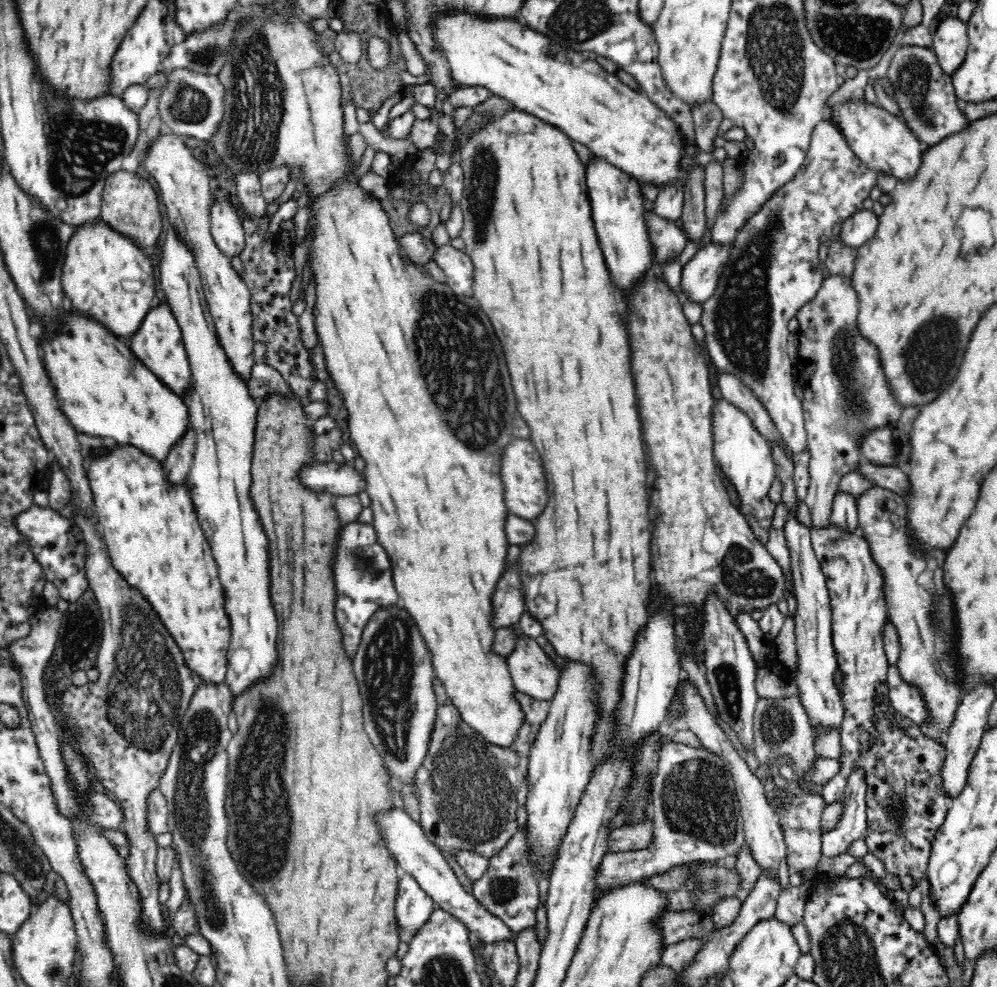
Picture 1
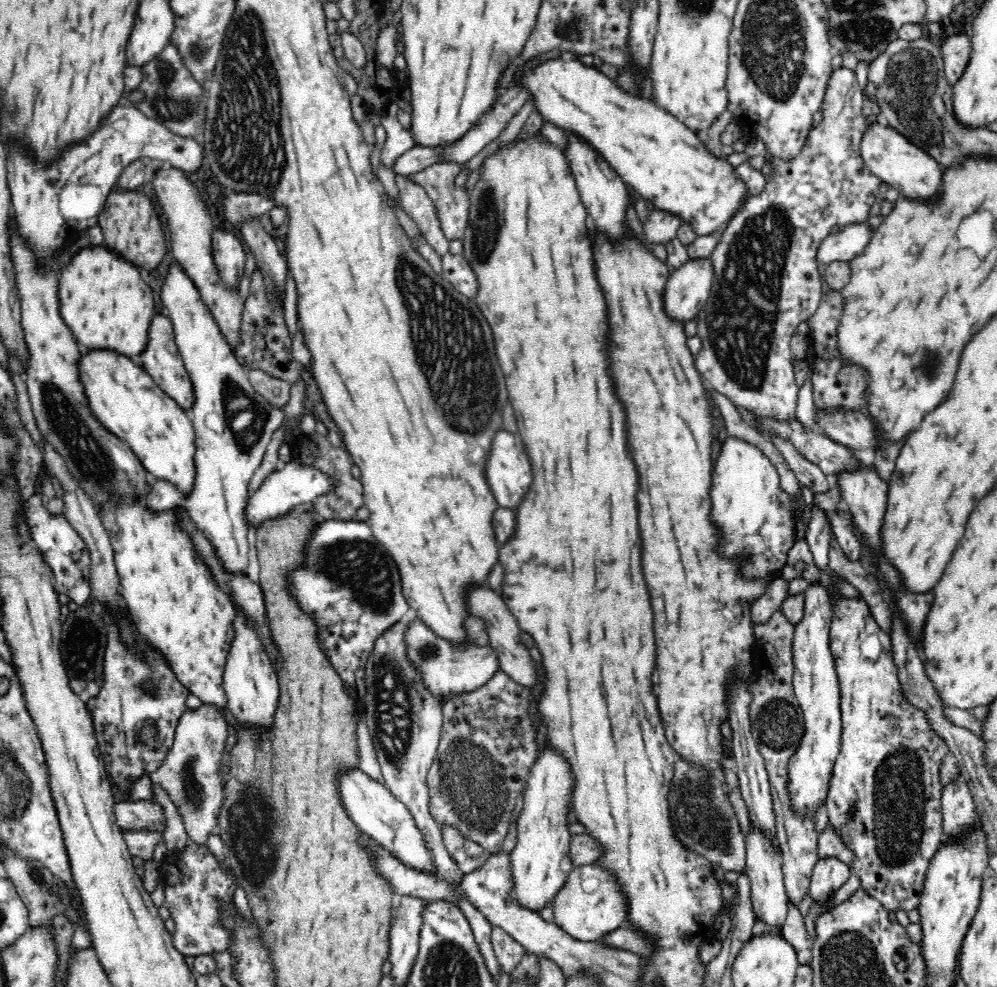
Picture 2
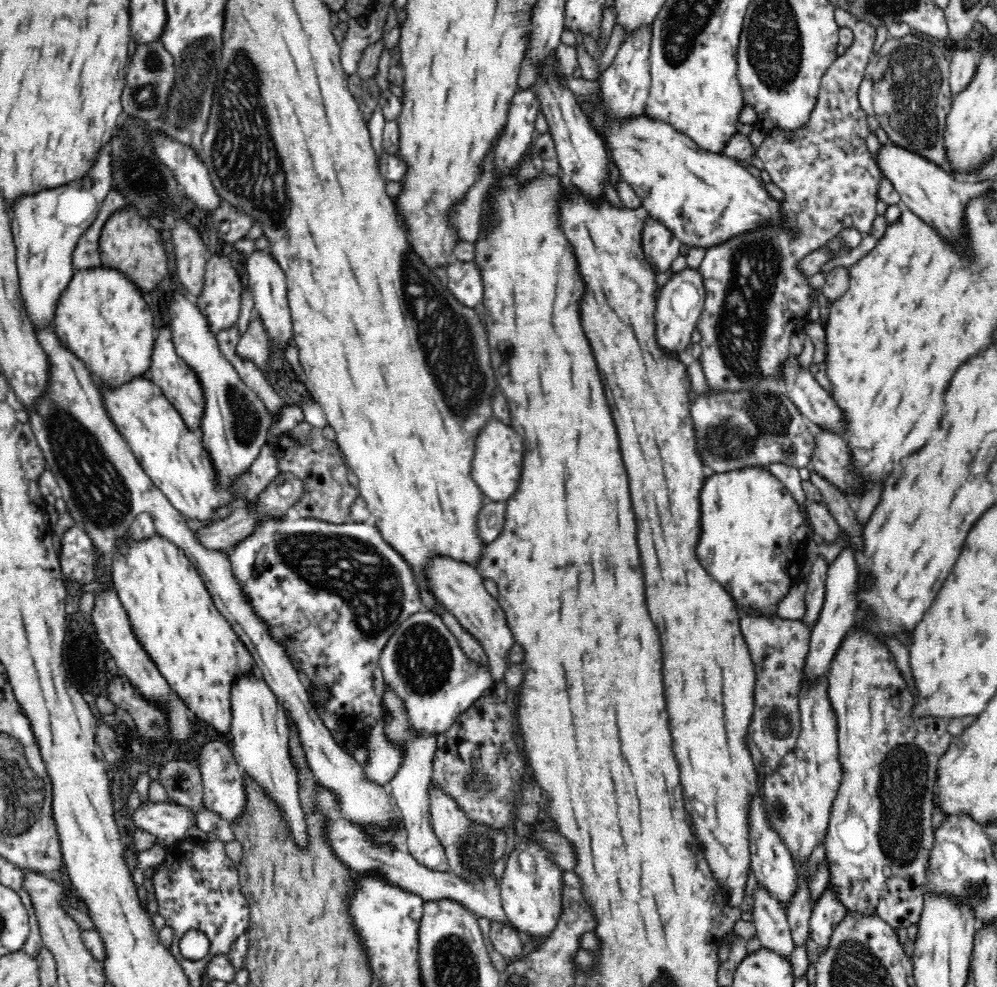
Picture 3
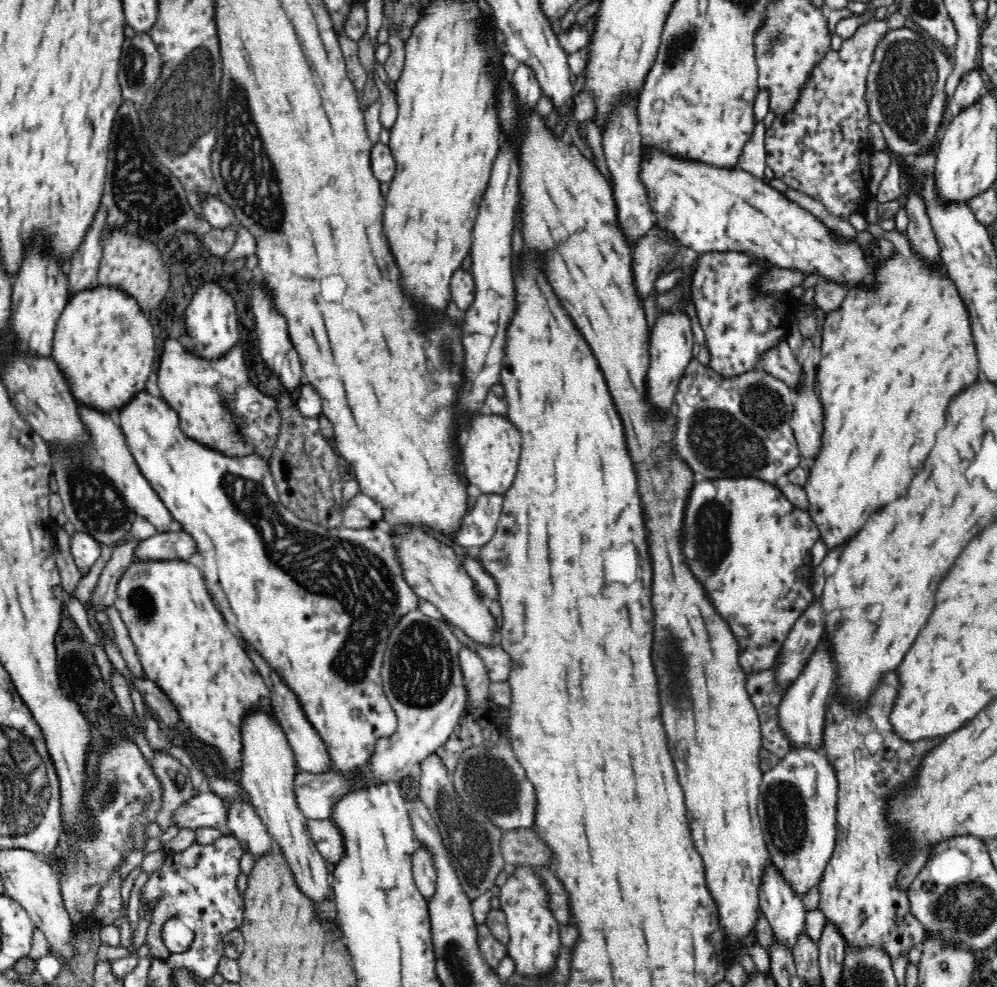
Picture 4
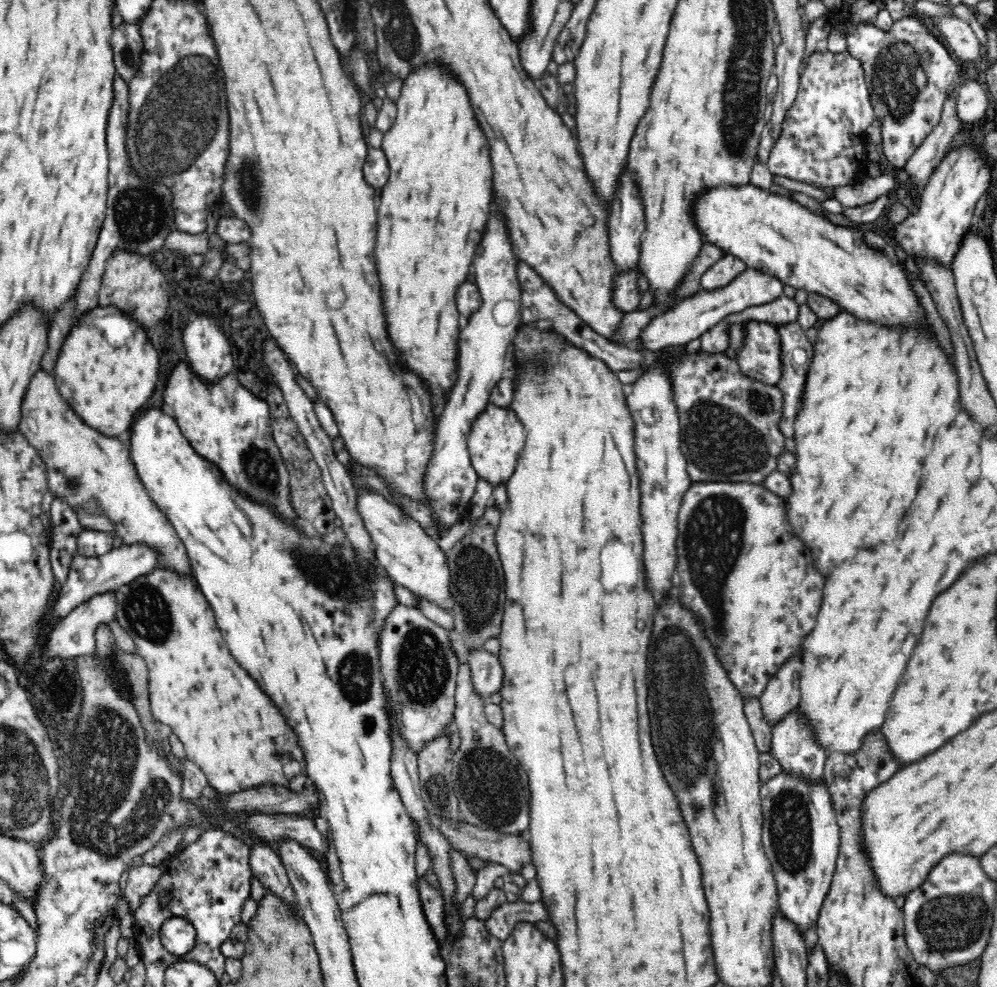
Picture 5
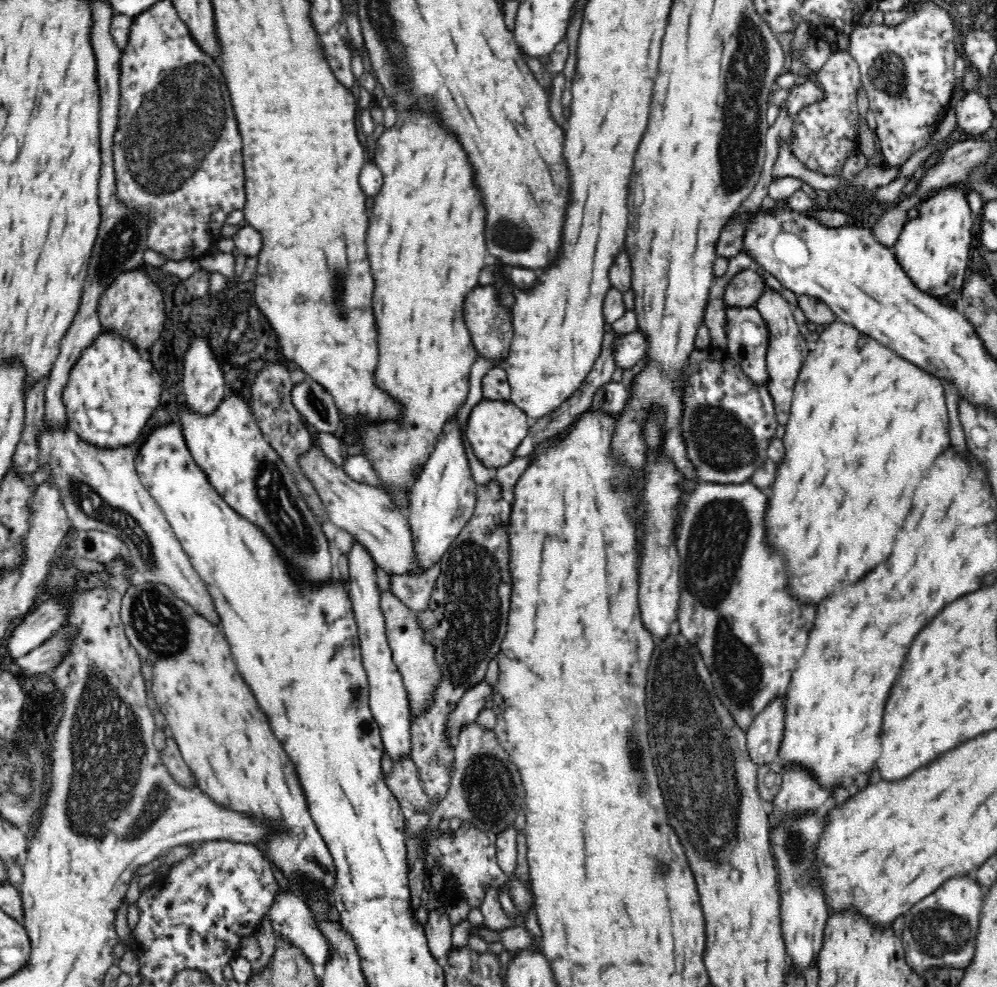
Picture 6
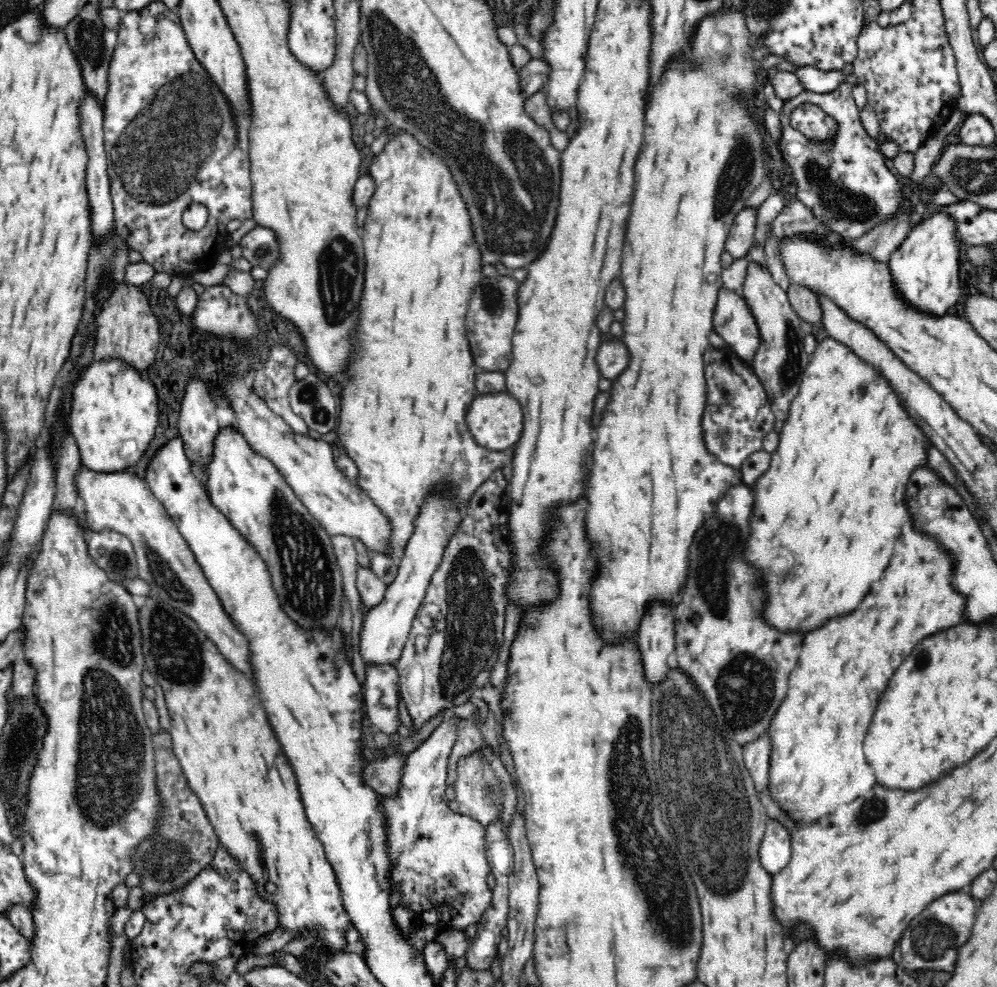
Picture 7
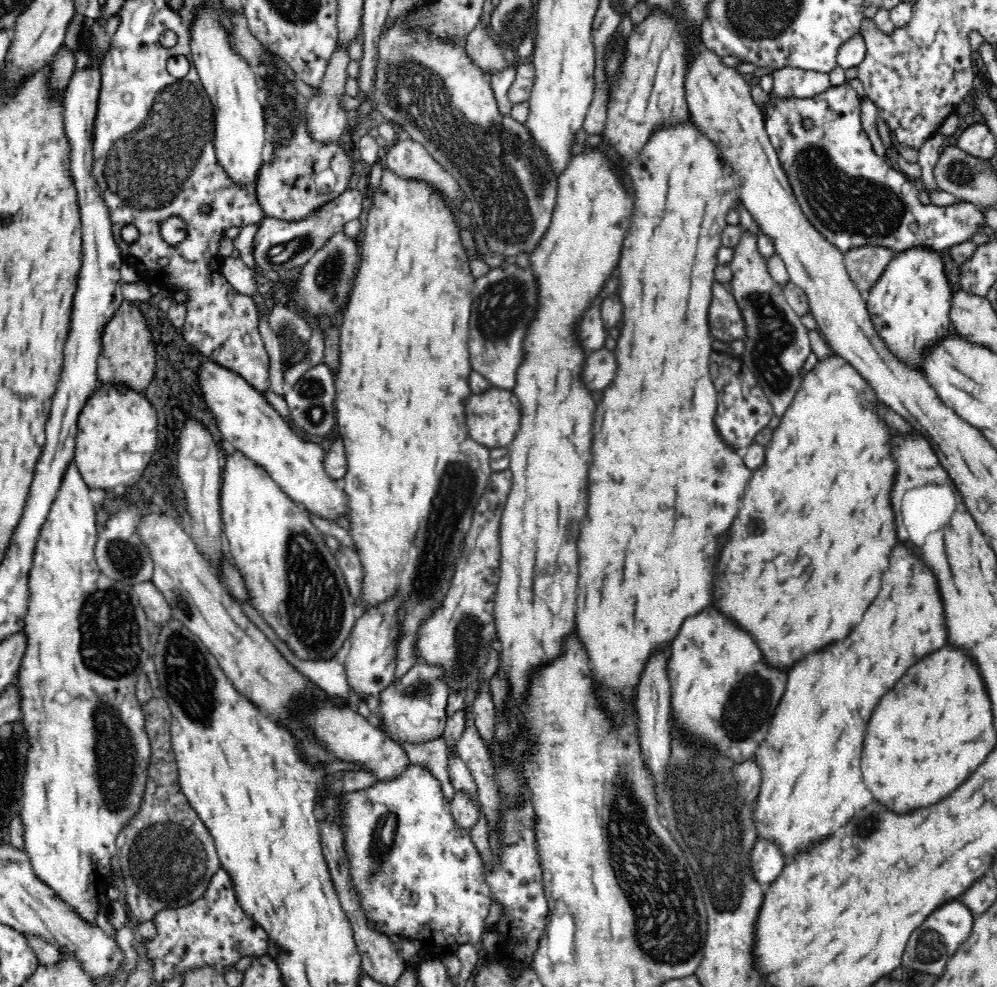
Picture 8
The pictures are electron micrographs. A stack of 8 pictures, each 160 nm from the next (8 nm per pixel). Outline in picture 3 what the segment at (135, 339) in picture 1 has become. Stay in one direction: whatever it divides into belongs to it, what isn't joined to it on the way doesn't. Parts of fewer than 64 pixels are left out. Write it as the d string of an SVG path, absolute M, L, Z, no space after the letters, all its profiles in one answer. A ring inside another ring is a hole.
M162 328L162 330L159 330L151 356L148 377L152 379L153 384L156 384L162 390L163 395L174 405L174 408L180 412L180 416L188 429L194 431L194 433L200 433L206 406L204 387L202 387L196 371L192 370L188 363L176 352L171 329Z

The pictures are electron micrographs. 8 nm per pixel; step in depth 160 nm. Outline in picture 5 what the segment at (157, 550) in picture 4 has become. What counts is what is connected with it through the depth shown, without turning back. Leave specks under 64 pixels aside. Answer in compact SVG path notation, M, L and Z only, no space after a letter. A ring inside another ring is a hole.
M142 544L114 547L110 552L96 558L74 555L67 579L63 582L56 601L52 604L50 624L55 625L60 622L72 610L87 603L92 597L116 592L121 586L131 583L139 576L144 576L154 569L156 569L156 551Z

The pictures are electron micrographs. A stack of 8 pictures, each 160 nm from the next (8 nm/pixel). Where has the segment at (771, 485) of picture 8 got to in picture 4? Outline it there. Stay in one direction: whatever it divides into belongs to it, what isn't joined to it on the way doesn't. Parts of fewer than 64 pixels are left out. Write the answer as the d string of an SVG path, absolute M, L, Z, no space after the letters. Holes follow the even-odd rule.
M866 222L864 230L868 231L872 238L876 240L885 238L892 242L896 249L896 258L882 260L882 264L876 269L876 277L878 277L876 283L878 284L872 290L869 290L869 288L849 290L840 308L825 316L820 347L821 358L817 366L813 368L817 377L815 388L818 392L820 405L822 405L822 413L824 413L824 416L822 416L824 430L822 430L822 438L820 438L820 452L812 460L809 474L802 488L806 491L806 496L808 497L806 512L816 524L819 534L818 540L820 539L825 544L827 553L838 547L844 548L850 542L850 538L856 536L860 532L860 528L878 512L878 508L884 508L888 502L906 496L904 492L908 492L908 484L920 472L920 466L924 466L924 460L928 458L928 452L934 446L936 432L940 428L944 428L944 416L946 416L948 404L952 402L952 396L956 396L962 390L966 390L970 384L975 383L976 379L981 376L978 370L978 357L976 357L976 349L970 332L969 315L962 299L958 296L954 282L946 274L940 276L939 272L934 272L933 266L921 262L919 256L912 251L906 234L896 230L884 230L877 222Z

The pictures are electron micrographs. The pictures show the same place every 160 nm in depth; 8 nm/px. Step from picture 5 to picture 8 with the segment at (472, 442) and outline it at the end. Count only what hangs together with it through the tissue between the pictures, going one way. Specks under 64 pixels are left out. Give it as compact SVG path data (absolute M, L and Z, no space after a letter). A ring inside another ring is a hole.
M491 387L484 393L474 393L467 398L465 404L465 415L468 427L469 436L480 444L490 448L502 448L514 440L518 429L520 428L521 422L521 404L519 403L518 397L516 397L512 391L498 389Z

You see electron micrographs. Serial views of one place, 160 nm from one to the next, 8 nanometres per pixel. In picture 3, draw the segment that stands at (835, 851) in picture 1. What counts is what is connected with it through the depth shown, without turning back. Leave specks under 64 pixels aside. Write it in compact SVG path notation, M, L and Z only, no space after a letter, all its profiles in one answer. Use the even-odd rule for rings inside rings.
M828 886L825 893L817 900L809 922L811 939L818 944L820 954L829 949L833 932L846 915L846 909L836 899L832 887Z

